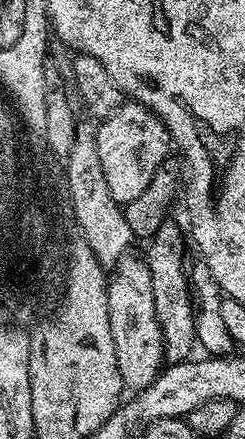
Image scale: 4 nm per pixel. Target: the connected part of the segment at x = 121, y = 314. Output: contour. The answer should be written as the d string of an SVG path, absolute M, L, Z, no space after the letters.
M125 256L111 267L110 277L107 279L109 298L110 333L114 336L114 356L118 364L118 372L122 376L125 387L129 391L137 392L146 389L154 379L160 375L165 365L164 341L158 324L158 316L154 312L154 292L150 284L150 268L143 257L132 258Z

